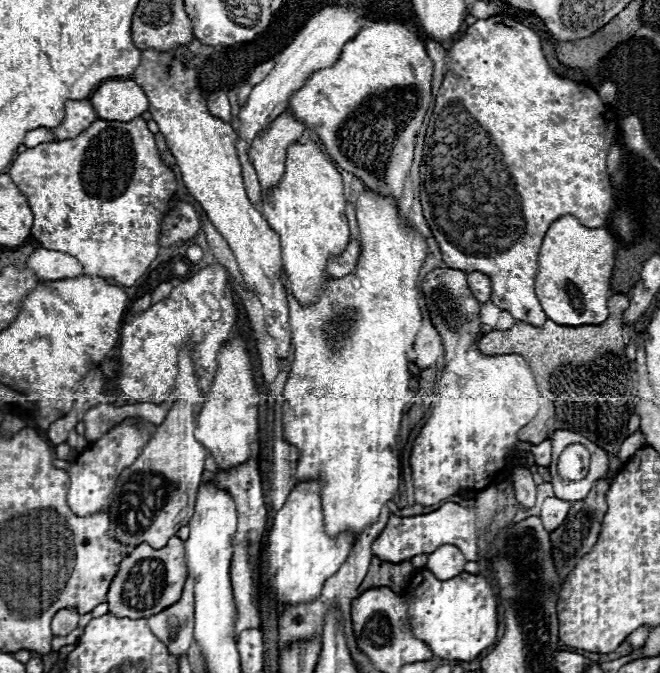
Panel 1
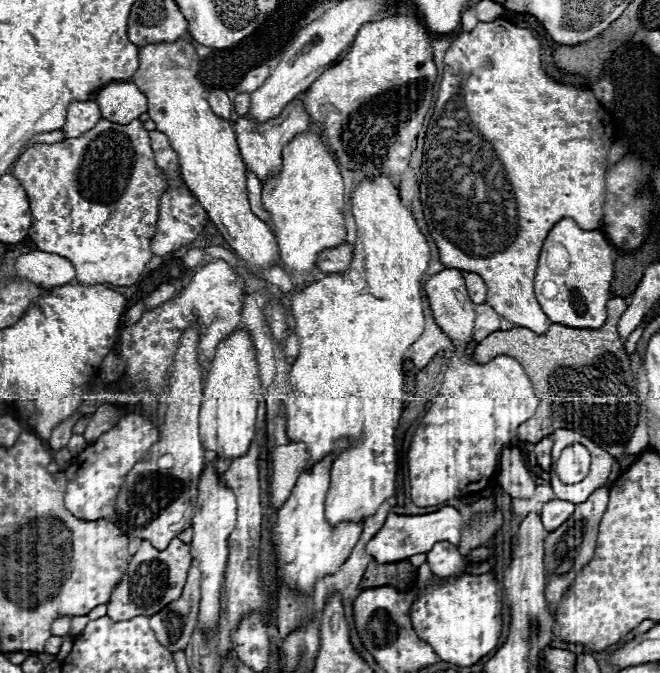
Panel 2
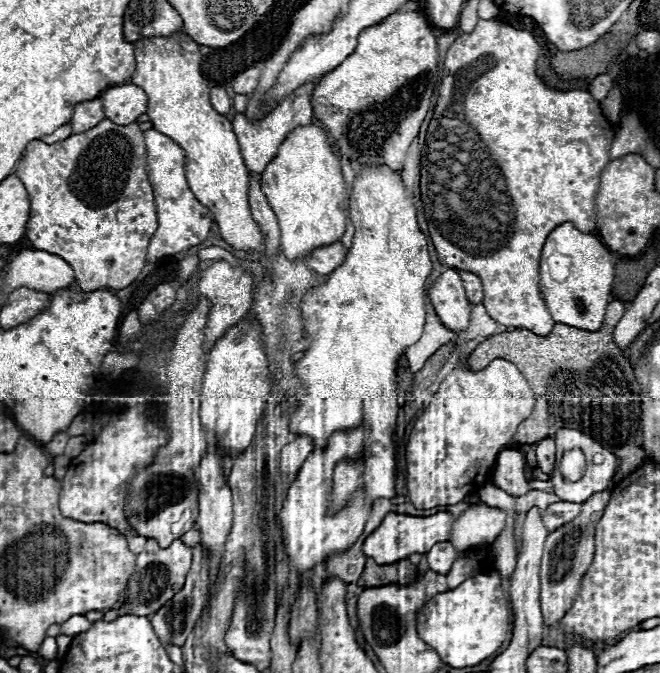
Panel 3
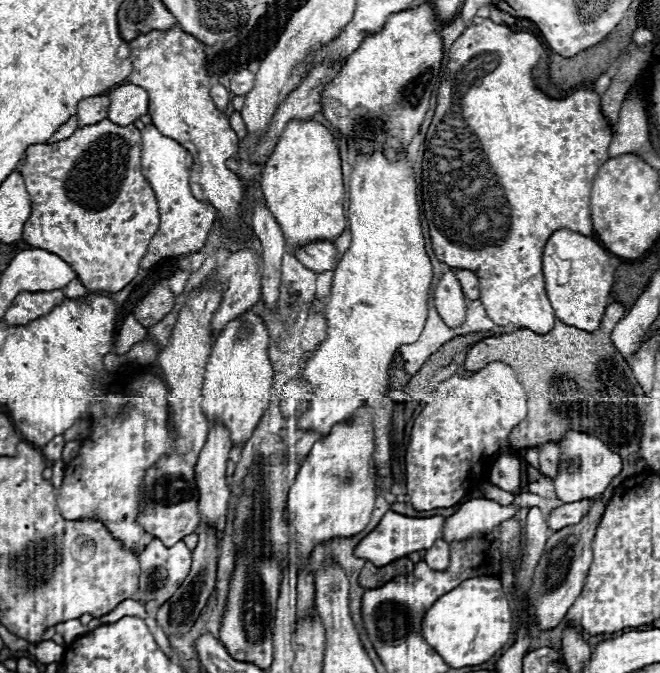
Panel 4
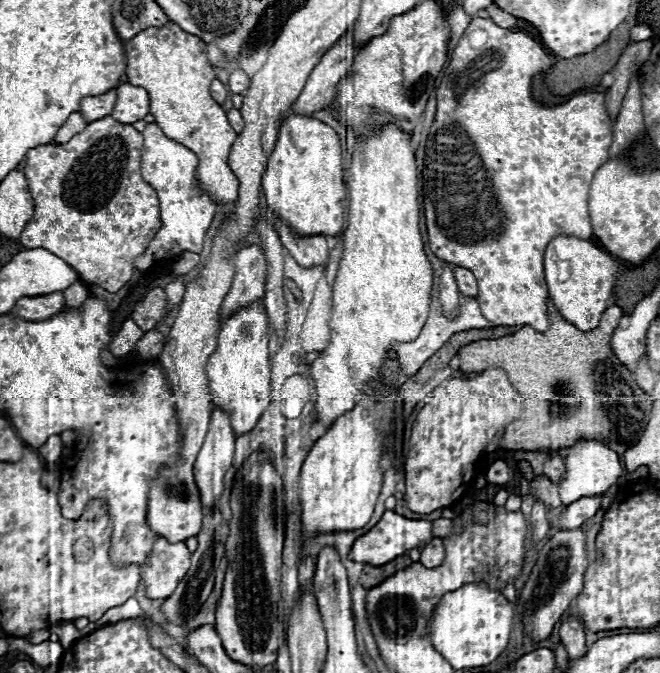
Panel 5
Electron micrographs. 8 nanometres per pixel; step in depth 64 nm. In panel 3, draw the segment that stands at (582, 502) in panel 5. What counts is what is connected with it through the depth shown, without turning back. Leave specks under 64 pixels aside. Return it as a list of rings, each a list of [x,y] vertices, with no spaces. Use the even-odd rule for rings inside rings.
[[[556,502],[550,504],[542,516],[546,528],[552,532],[560,526],[564,526],[564,522],[570,522],[572,518],[576,518],[576,514],[580,512],[580,504],[576,502]]]

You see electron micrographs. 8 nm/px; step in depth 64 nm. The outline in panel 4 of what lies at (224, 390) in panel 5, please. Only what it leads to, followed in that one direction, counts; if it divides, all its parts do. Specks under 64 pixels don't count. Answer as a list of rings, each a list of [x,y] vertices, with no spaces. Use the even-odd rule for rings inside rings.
[[[248,310],[226,324],[216,336],[210,360],[206,364],[200,406],[210,424],[222,422],[230,432],[234,446],[242,446],[254,434],[256,424],[268,408],[272,390],[272,364],[268,360],[268,332],[262,318]]]

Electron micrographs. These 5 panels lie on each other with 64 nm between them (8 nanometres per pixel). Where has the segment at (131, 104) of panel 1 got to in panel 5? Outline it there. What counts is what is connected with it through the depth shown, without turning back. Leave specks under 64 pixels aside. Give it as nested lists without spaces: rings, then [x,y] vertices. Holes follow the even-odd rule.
[[[132,84],[118,86],[116,106],[110,114],[114,120],[118,120],[120,124],[134,124],[142,120],[148,112],[150,112],[150,100],[144,88],[138,88]]]

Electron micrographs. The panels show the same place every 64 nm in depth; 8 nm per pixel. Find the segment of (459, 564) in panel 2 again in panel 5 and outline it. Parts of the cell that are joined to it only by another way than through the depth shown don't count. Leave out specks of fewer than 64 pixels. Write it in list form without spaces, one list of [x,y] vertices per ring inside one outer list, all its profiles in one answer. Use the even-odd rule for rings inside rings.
[[[434,538],[430,544],[424,546],[422,556],[420,556],[420,562],[422,562],[426,568],[438,568],[438,566],[442,566],[444,556],[446,556],[446,554],[444,554],[442,538]]]

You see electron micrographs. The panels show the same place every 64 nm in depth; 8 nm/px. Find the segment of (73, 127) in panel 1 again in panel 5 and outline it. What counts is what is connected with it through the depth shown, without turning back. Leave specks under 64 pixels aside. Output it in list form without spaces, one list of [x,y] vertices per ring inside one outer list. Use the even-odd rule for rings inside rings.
[[[116,88],[100,94],[100,96],[88,96],[80,102],[80,114],[86,122],[100,120],[112,112],[112,106],[116,104]]]

